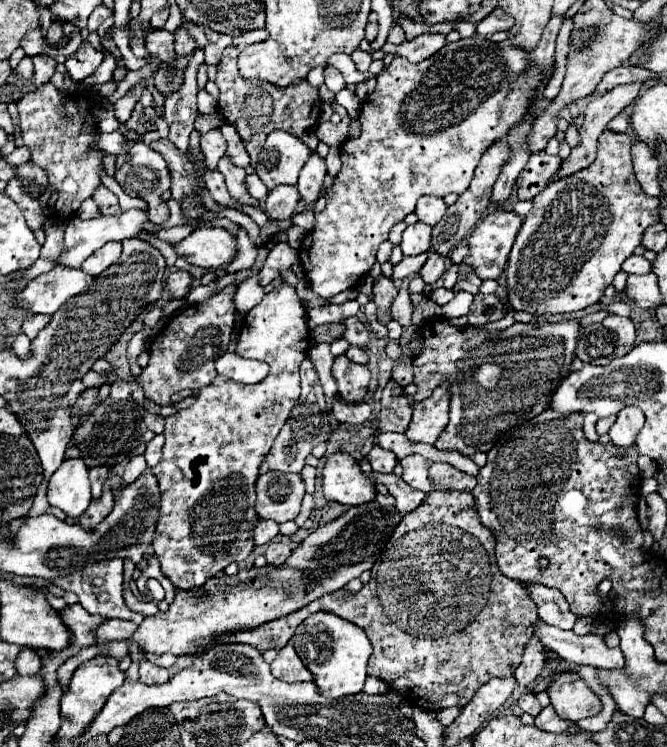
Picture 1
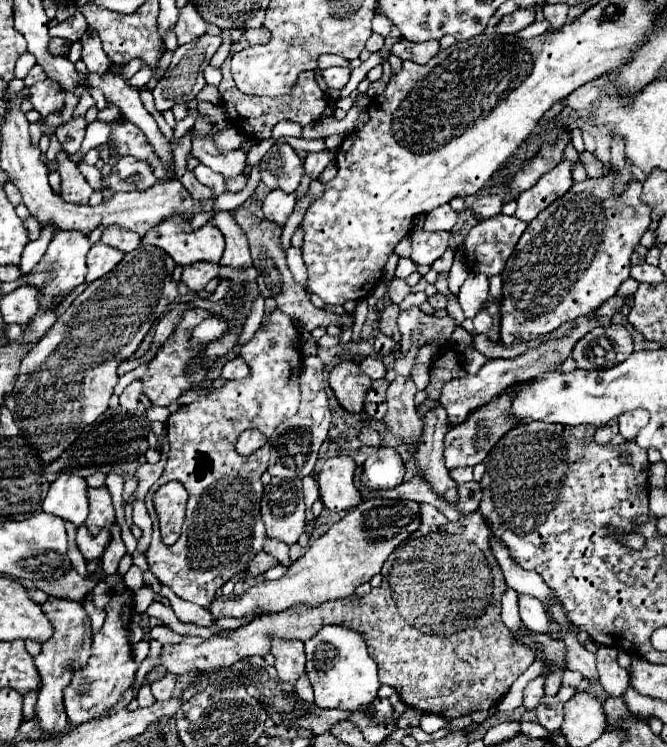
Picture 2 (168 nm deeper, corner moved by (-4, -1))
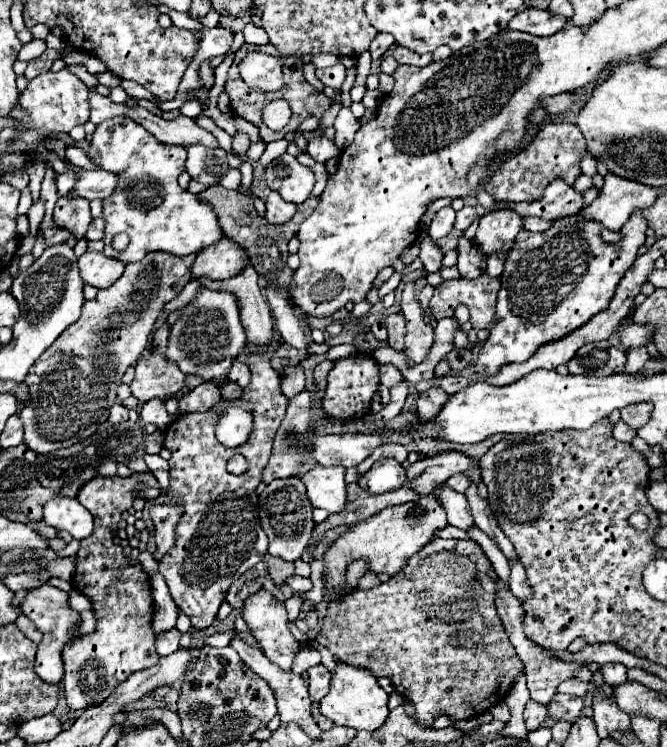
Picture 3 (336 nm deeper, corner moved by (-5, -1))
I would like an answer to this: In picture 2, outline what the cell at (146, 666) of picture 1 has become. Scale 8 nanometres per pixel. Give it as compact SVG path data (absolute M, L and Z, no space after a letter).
M165 673L161 679L157 679L155 683L151 683L151 693L157 701L165 701L173 695L173 687L175 687L175 675L173 673Z

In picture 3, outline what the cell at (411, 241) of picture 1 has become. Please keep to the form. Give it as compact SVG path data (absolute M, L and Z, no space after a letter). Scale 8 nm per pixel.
M430 237L420 241L420 259L428 273L436 273L442 267L442 251Z

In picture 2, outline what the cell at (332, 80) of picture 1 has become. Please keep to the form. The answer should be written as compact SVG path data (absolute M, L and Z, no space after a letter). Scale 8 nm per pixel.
M329 67L321 73L329 85L329 89L343 89L349 81L349 71L345 67Z

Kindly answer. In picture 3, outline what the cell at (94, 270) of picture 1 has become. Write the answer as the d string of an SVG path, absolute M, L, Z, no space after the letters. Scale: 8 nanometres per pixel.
M84 253L78 259L78 269L86 285L106 289L120 279L124 263L118 263L118 259L108 259L104 253Z

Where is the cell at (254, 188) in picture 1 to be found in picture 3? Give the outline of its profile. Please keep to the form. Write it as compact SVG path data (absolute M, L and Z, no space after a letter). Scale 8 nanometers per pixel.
M230 169L224 175L224 179L220 181L220 185L226 187L226 189L238 189L240 187L240 171L238 169Z

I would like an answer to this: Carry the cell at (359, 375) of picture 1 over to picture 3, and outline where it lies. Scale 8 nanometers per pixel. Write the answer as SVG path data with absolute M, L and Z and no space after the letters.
M354 353L350 357L334 361L334 367L328 373L328 387L326 397L322 401L322 409L328 417L334 419L362 419L370 413L370 401L378 391L380 377L378 377L378 363L374 357L364 353Z

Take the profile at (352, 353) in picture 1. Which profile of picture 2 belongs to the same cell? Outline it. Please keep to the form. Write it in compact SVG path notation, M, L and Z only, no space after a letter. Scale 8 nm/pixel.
M363 357L363 361L359 363L359 369L361 369L365 375L369 375L371 379L381 379L381 377L385 377L385 365L383 365L383 361L377 359L377 357Z

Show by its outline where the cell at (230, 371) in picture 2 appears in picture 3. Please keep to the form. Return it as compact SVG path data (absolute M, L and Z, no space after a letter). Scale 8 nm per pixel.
M236 361L232 365L232 371L230 371L230 381L244 389L250 383L250 369L248 369L248 365L242 363L242 361Z

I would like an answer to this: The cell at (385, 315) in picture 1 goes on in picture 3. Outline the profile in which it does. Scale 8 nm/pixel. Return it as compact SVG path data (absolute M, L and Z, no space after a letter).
M392 313L386 317L388 329L388 345L396 351L404 351L404 337L406 337L406 321L400 313Z

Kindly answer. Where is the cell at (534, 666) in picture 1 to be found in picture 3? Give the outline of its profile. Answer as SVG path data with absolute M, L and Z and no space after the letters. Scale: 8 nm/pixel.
M530 699L530 701L528 701L528 705L526 705L526 709L524 709L526 729L528 729L528 731L536 731L536 729L540 729L542 721L546 719L546 715L548 715L546 707L540 707L538 703L534 703L534 701Z

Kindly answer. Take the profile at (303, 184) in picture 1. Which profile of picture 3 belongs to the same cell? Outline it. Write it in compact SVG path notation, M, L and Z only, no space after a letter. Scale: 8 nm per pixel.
M322 135L322 137L310 139L310 143L308 143L308 153L310 153L318 163L326 163L328 159L336 157L340 151L338 151L338 147L334 145L334 141L330 141L326 135Z

